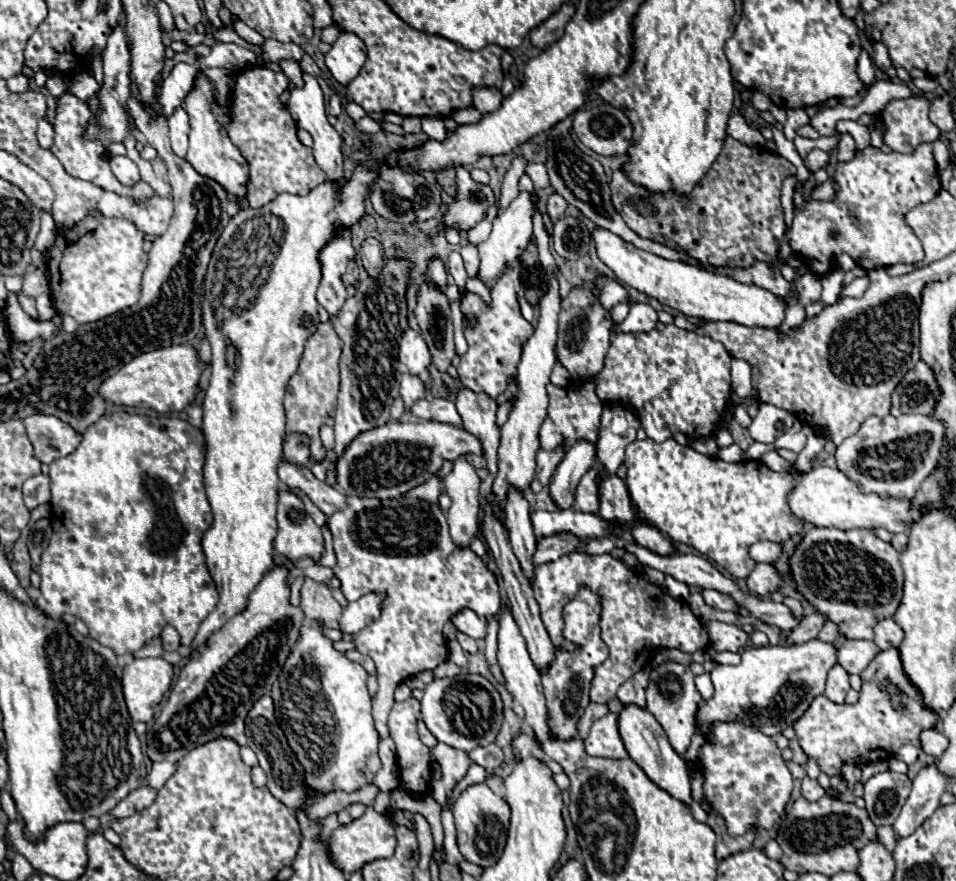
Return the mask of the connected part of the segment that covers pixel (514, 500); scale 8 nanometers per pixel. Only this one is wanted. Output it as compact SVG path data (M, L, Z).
M512 490L506 504L506 526L512 542L512 552L524 570L528 582L534 582L534 566L532 566L532 550L536 550L536 538L530 524L530 506L522 492Z

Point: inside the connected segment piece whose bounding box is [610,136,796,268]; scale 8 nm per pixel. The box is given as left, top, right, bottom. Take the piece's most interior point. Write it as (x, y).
(733, 217)

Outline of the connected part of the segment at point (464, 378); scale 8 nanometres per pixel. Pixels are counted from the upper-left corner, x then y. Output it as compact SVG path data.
M514 264L508 272L504 272L490 288L490 304L486 304L480 296L466 292L460 310L464 318L472 318L476 326L464 326L464 336L468 342L468 352L462 356L458 366L460 382L472 392L484 392L490 398L498 398L510 380L516 380L516 366L520 362L522 344L532 336L532 324L524 320L520 314L518 293L524 288L521 280L522 264Z

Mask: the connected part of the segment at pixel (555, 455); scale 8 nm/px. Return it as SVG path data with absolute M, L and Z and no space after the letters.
M560 448L558 450L552 450L552 452L540 450L536 454L536 478L530 484L530 490L532 492L540 492L552 480L552 474L554 474L556 466L560 464L562 456L564 456L564 452Z

